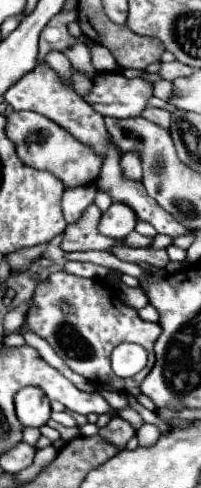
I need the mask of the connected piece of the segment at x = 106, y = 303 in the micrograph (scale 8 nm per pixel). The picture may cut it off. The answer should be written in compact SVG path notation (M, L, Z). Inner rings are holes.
M66 271L52 273L48 279L38 283L34 293L34 303L28 311L26 329L42 337L52 345L52 349L68 363L68 367L94 385L112 385L118 391L130 391L140 387L142 379L154 367L154 343L162 333L158 323L148 323L138 317L132 307L126 307L106 283L98 279L84 279L70 275ZM120 343L138 343L148 351L148 365L142 373L122 379L116 377L110 367L110 353Z

